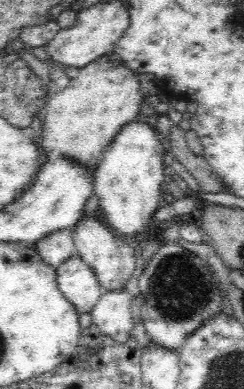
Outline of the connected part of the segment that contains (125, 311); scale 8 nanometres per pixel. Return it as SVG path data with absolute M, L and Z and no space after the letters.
M123 287L103 291L97 304L90 310L92 322L116 342L125 342L131 334L131 304L133 296Z

